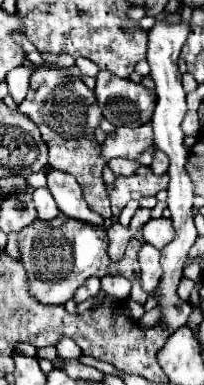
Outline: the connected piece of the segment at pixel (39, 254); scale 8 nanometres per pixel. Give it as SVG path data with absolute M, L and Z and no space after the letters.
M59 214L51 222L35 220L35 226L27 226L27 230L21 230L17 234L17 242L19 260L27 270L29 294L39 304L65 304L73 298L75 290L87 282L87 278L103 278L107 274L123 274L125 278L129 278L133 284L133 296L139 298L141 306L149 298L149 294L139 286L139 250L127 250L121 262L111 262L107 256L109 240L105 230L99 226L75 222L71 218L65 218L65 214Z

